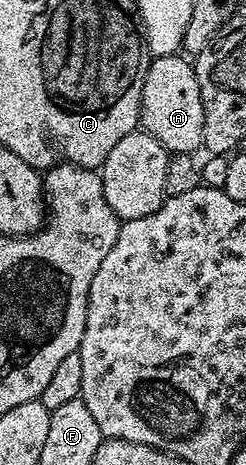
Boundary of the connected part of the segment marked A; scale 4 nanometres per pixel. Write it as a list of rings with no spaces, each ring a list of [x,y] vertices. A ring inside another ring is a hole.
[[[183,54],[158,55],[148,64],[148,72],[142,85],[140,102],[140,127],[154,141],[158,141],[169,153],[186,155],[201,150],[204,138],[202,125],[202,93],[198,89],[196,68],[183,59]]]

